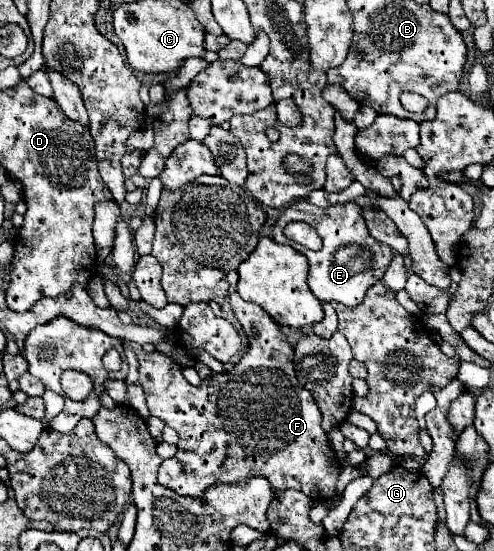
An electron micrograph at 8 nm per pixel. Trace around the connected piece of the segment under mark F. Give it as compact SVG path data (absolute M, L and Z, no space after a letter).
M234 291L230 293L230 305L248 335L250 349L244 359L240 359L232 369L228 369L226 373L212 373L202 381L200 387L192 387L184 379L182 367L164 353L154 351L148 355L138 343L126 339L122 341L136 353L140 361L140 385L144 387L150 413L160 417L180 435L178 453L160 465L158 481L180 495L202 497L204 491L216 483L234 485L252 477L264 477L270 481L272 491L298 489L316 503L330 503L336 497L340 463L326 439L326 431L320 427L320 411L314 399L296 379L292 345L286 341L280 325L272 321L272 317L266 315L266 311L256 303L246 303Z

